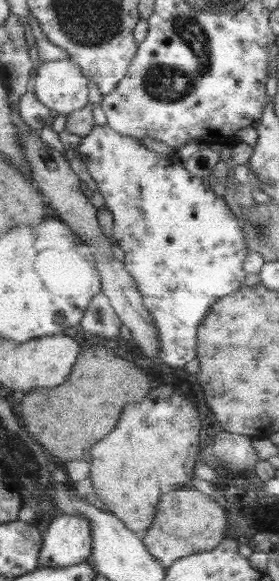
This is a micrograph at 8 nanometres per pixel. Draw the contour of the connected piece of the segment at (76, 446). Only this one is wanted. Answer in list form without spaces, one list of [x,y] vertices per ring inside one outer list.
[[[99,344],[83,350],[65,384],[56,388],[49,387],[31,391],[25,394],[19,402],[18,417],[22,420],[28,433],[33,435],[50,457],[61,464],[73,460],[91,463],[94,446],[117,428],[119,417],[122,417],[126,406],[143,401],[152,390],[149,375],[141,367],[115,356],[111,350],[107,347],[100,347]]]

